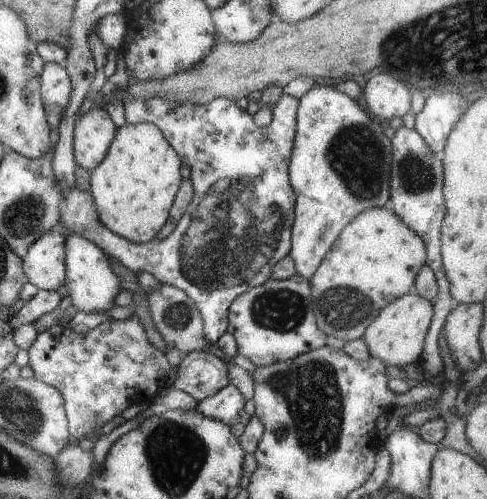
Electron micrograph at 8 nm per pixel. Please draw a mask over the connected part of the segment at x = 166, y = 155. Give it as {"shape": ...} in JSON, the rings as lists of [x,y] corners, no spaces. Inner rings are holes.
{"shape":[[[152,123],[128,124],[117,127],[106,157],[90,171],[90,192],[101,222],[110,231],[134,243],[148,242],[158,236],[158,231],[168,221],[169,211],[183,182],[180,174],[182,157]]]}

